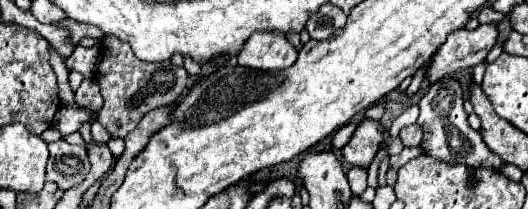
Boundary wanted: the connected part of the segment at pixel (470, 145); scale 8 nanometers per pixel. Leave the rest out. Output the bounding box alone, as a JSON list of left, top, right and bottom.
[418,77,480,167]

